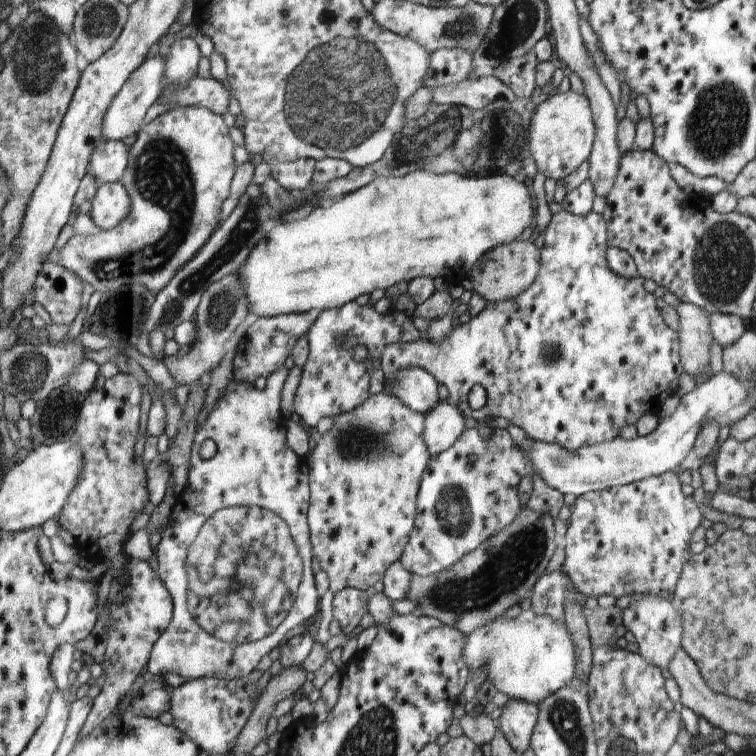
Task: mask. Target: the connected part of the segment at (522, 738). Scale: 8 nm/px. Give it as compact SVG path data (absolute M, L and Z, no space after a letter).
M509 699L503 706L497 726L500 727L502 734L516 754L521 755L530 747L529 744L538 715L537 703Z

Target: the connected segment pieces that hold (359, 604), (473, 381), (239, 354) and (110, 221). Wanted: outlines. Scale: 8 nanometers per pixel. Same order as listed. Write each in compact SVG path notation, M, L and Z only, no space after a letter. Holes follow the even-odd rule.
M344 587L332 599L333 618L341 624L344 634L355 635L360 629L359 622L367 610L366 591Z
M564 210L552 215L546 230L544 231L548 243L540 251L540 268L536 273L536 278L532 284L525 288L518 296L503 301L487 301L484 310L471 318L468 323L459 324L449 332L440 342L432 342L430 339L424 341L418 339L411 342L398 341L387 344L382 351L381 369L386 377L386 388L384 392L389 392L390 378L404 367L425 368L442 386L446 386L449 395L446 402L454 404L456 408L468 418L472 417L480 423L486 423L494 418L506 418L512 425L519 426L534 441L545 443L556 443L569 451L575 451L582 445L595 445L604 441L612 440L622 435L624 426L636 424L636 421L646 413L657 412L657 408L662 406L664 401L676 393L678 388L678 378L682 374L683 366L679 355L679 336L672 330L662 318L660 309L656 305L656 298L652 293L644 289L645 278L626 278L616 274L607 263L607 228L602 215L590 211L586 216L573 215ZM480 384L487 390L487 404L478 410L472 410L468 406L467 396L472 386Z
M318 310L305 313L290 313L275 317L258 317L237 345L233 359L233 376L237 381L248 381L254 385L259 376L270 376L277 368L284 365L284 361L291 354L298 337L306 336L310 325L314 322L312 316L318 316Z
M118 183L101 184L91 200L89 216L102 231L112 230L129 213L129 194Z

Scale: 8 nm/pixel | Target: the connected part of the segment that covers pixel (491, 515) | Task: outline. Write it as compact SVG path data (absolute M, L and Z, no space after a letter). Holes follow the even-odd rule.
M476 426L464 429L450 448L428 461L428 466L421 476L416 497L414 528L410 531L407 545L398 561L409 573L420 576L435 575L441 570L450 568L464 554L474 550L487 538L508 526L523 507L534 512L544 512L545 515L556 518L565 513L565 505L568 501L569 499L558 492L558 489L554 490L551 486L544 484L528 456L517 444L514 444L506 429L494 428L490 438L482 438ZM524 476L532 477L532 492L525 506L520 502L520 494L518 494L518 484Z

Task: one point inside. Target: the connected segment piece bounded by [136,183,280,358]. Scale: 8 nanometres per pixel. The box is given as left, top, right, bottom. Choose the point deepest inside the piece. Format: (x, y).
(228, 247)

